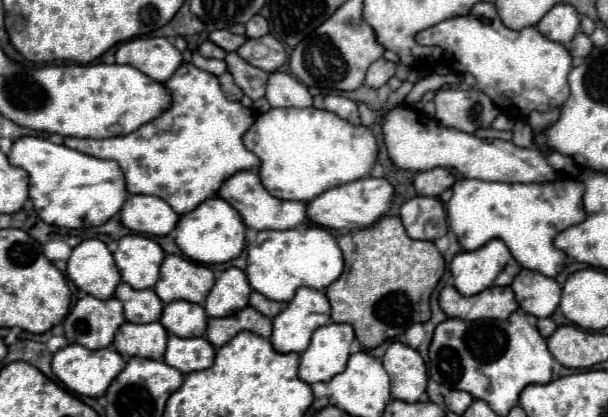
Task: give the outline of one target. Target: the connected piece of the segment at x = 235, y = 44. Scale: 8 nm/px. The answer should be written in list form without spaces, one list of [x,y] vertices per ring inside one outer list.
[[[214,30],[214,32],[210,32],[208,40],[218,44],[220,48],[224,48],[226,52],[234,52],[246,42],[246,36],[236,36],[236,34],[228,32],[228,30]]]

